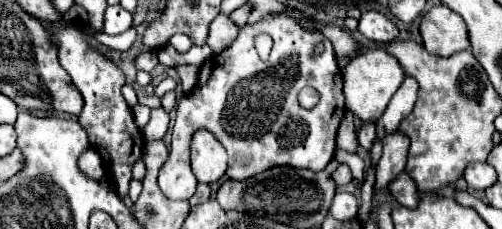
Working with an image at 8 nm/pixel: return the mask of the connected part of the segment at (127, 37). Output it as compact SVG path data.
M128 29L128 31L124 31L124 33L120 33L120 35L114 35L114 37L112 37L112 35L106 35L106 33L98 33L96 39L98 39L102 45L110 47L110 49L128 51L128 49L134 45L134 41L136 41L136 31L134 31L134 29Z

